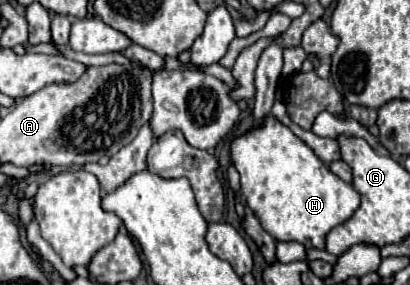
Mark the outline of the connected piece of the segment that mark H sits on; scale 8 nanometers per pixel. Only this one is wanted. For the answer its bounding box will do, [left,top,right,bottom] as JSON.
[231,114,359,248]

